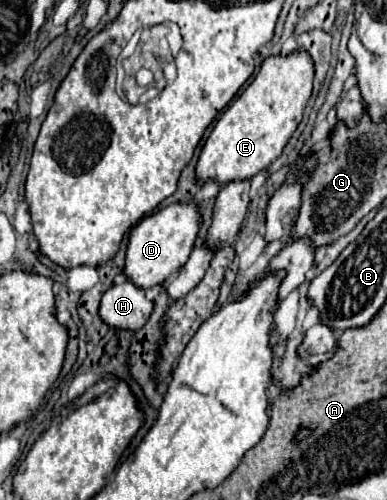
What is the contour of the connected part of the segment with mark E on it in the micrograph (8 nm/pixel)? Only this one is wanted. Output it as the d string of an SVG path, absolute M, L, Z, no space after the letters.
M303 49L291 55L267 57L251 85L215 123L197 161L197 179L229 183L251 179L255 173L267 169L281 155L289 137L301 123L303 109L311 97L313 73L313 59Z

